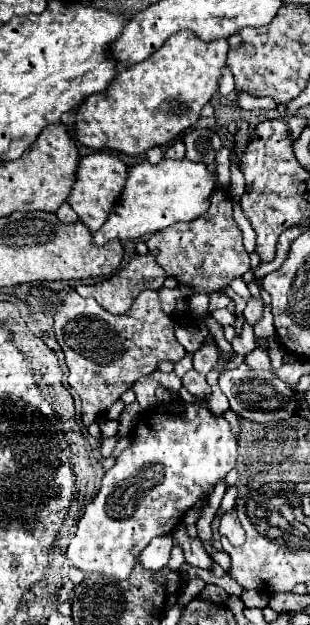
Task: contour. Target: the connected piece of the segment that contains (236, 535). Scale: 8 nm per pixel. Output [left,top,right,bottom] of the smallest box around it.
[219,510,245,546]

